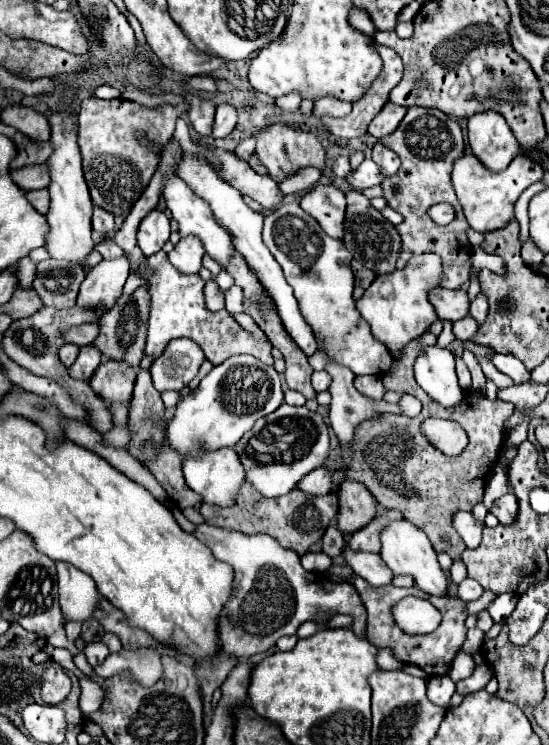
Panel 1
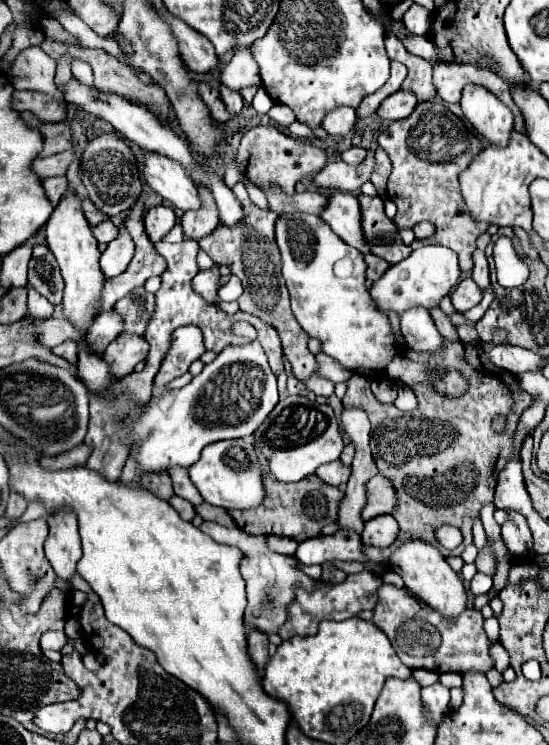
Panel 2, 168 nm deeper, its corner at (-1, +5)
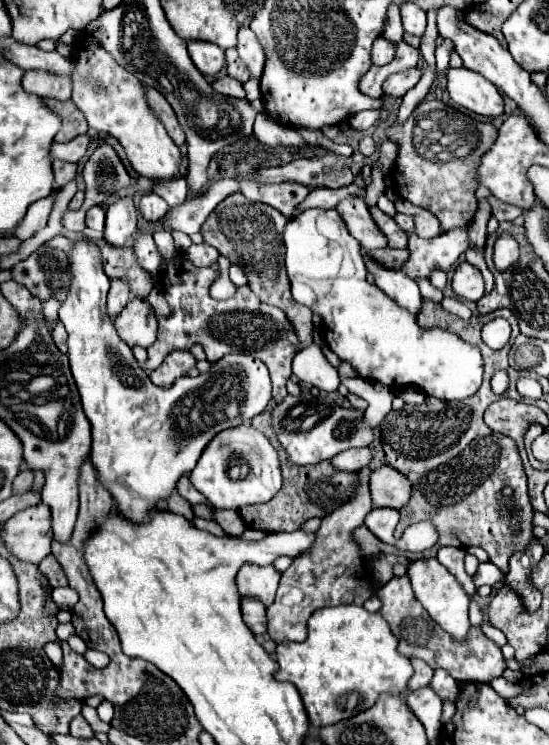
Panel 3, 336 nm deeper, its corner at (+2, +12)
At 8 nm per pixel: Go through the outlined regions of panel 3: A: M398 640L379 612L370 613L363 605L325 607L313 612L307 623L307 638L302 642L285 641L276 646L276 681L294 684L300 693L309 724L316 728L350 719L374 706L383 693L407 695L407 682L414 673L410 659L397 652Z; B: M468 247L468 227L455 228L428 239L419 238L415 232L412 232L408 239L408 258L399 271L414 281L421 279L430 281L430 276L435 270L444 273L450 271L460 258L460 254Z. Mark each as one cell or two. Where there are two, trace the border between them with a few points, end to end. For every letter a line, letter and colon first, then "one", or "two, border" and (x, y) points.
A: one
B: one

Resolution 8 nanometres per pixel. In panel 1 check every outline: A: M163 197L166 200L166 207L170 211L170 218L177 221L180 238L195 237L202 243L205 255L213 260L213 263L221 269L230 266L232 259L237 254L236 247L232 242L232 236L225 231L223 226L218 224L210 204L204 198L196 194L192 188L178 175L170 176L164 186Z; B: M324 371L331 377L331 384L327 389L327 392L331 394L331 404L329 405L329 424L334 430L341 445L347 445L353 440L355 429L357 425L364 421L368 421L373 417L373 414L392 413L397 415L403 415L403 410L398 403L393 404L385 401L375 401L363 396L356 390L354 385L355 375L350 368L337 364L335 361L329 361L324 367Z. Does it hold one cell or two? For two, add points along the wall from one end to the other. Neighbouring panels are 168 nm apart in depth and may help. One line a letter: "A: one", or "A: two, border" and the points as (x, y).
A: one
B: one

